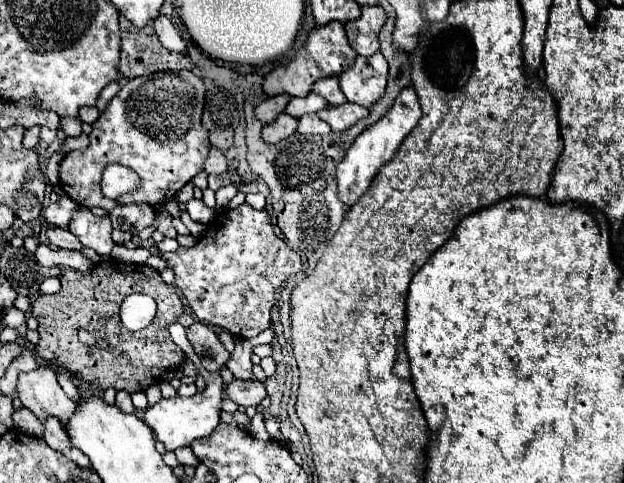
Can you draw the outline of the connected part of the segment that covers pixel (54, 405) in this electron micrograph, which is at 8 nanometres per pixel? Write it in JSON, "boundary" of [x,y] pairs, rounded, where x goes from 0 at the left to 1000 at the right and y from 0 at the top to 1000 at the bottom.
{"boundary":[[[61,760],[48,772],[29,776],[29,822],[42,847],[48,847],[64,872],[77,859],[109,872],[122,834],[106,822],[99,801],[90,789],[83,760]]]}

